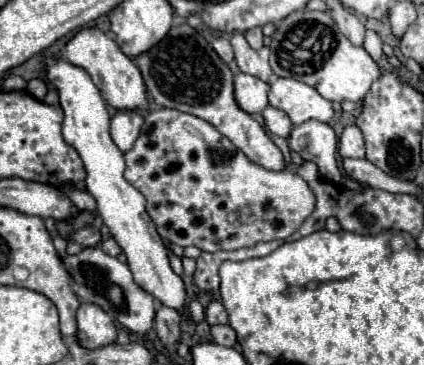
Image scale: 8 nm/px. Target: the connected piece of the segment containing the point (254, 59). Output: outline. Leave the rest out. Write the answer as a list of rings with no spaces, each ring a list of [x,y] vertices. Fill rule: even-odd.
[[[234,32],[232,38],[230,38],[230,42],[232,42],[232,48],[236,52],[236,64],[238,64],[240,72],[256,76],[256,78],[268,82],[268,78],[272,74],[270,64],[268,64],[270,50],[266,46],[260,48],[260,50],[250,48],[250,44],[246,42],[246,38],[244,38],[242,32]]]

